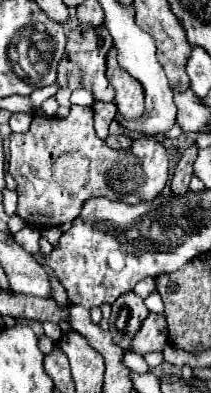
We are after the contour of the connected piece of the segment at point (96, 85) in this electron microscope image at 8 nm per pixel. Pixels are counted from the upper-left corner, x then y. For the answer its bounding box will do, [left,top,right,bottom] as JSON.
[57,24,115,102]

